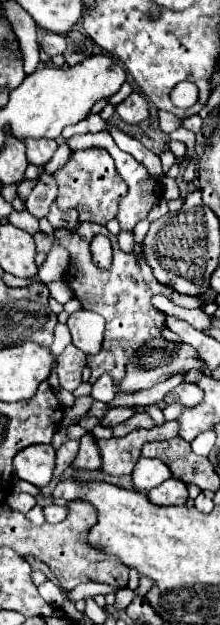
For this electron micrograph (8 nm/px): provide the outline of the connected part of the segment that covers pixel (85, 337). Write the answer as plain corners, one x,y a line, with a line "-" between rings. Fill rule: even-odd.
79,310
69,314
67,326
73,336
73,344
83,350
85,354
97,354
103,344
103,330
105,320
103,316
87,310

